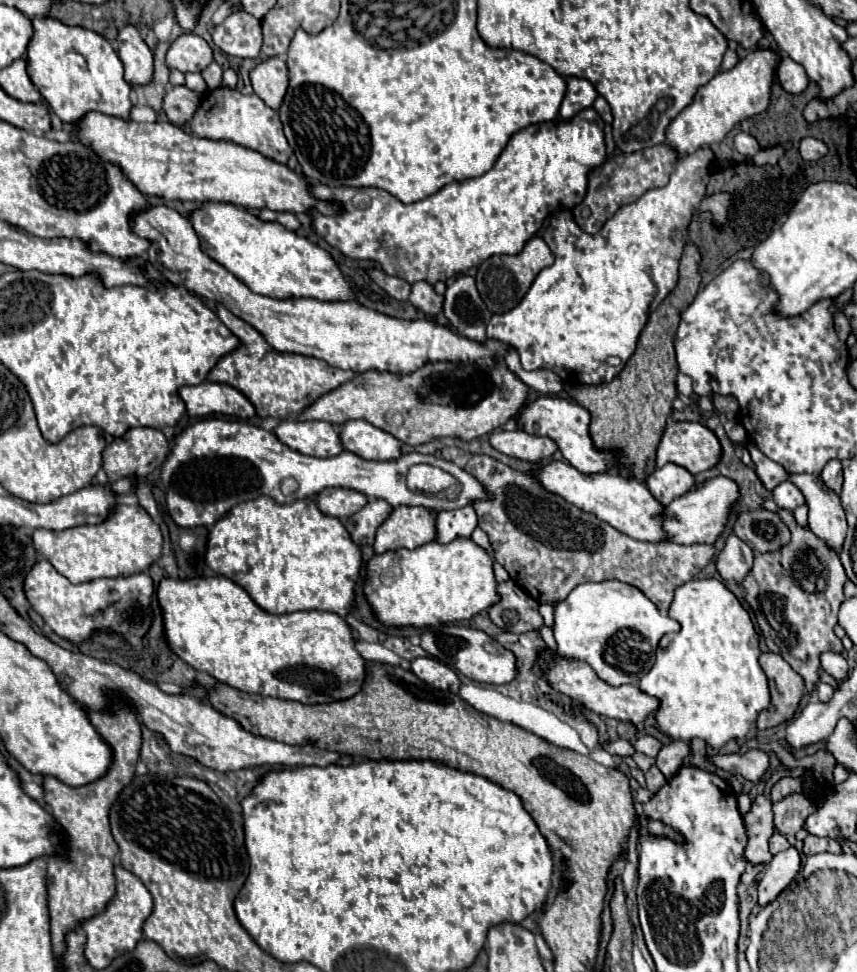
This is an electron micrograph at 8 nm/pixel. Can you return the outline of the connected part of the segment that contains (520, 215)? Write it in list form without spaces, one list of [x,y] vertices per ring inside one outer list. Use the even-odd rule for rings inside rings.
[[[590,107],[580,111],[572,121],[554,121],[544,125],[530,125],[508,141],[506,149],[500,153],[496,165],[480,177],[454,181],[442,187],[438,193],[406,205],[398,201],[384,189],[356,189],[356,187],[328,187],[322,183],[308,183],[308,193],[318,201],[338,201],[340,213],[322,215],[314,207],[308,209],[312,217],[312,229],[322,237],[328,245],[342,251],[352,259],[370,259],[384,267],[384,273],[392,277],[400,277],[410,285],[416,281],[426,281],[434,285],[436,281],[448,281],[470,267],[480,265],[492,255],[518,255],[524,243],[544,225],[544,219],[556,209],[574,207],[586,195],[588,173],[602,165],[606,159],[604,147],[604,121]],[[356,193],[366,193],[370,197],[370,205],[360,209],[352,203]]]

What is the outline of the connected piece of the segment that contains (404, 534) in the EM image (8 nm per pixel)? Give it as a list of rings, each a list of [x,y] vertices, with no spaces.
[[[396,507],[392,511],[392,515],[380,525],[378,533],[376,533],[376,543],[374,543],[374,551],[386,553],[386,551],[396,551],[396,549],[414,549],[420,545],[426,545],[430,541],[436,539],[436,515],[428,509],[422,507]]]

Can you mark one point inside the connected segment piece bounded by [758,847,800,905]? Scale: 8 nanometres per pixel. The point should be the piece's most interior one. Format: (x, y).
(784, 867)

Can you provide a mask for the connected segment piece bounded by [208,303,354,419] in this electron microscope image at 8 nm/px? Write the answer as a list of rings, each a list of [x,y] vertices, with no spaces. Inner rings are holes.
[[[222,303],[216,305],[218,319],[240,339],[240,345],[228,355],[220,357],[216,367],[208,373],[208,381],[224,383],[238,389],[256,409],[258,417],[274,417],[274,419],[296,419],[306,407],[310,407],[318,397],[330,393],[342,383],[350,381],[354,373],[336,369],[322,359],[280,353],[272,349],[266,339],[246,321],[232,315]]]

